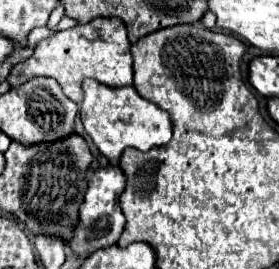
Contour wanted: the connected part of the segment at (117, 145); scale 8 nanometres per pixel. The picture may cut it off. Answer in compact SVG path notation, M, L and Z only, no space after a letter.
M93 78L83 80L85 98L79 106L79 114L87 134L93 138L101 154L109 158L111 164L117 164L125 148L137 148L147 152L153 146L165 146L171 140L171 118L157 104L141 98L133 86L111 88Z

